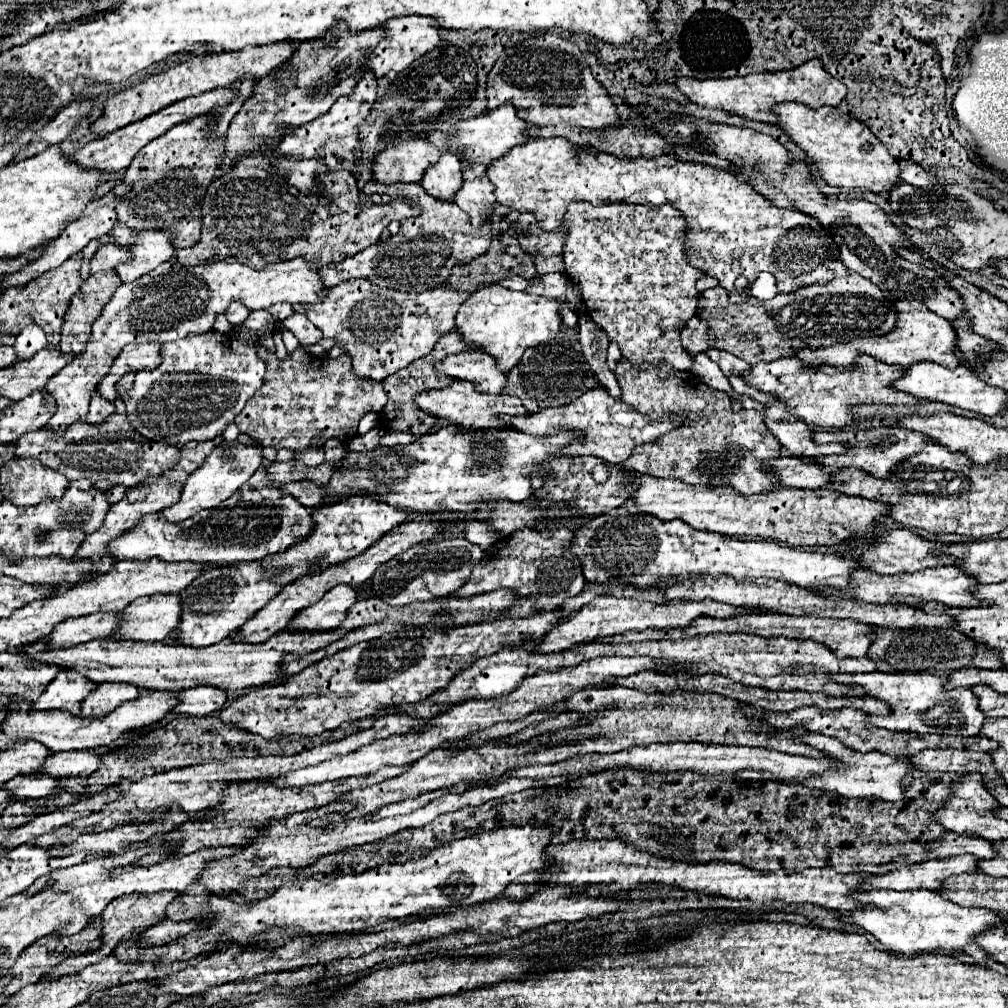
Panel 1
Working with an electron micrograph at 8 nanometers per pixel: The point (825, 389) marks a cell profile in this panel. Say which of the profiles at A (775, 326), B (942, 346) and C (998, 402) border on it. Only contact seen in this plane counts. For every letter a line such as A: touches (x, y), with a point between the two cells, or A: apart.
A: touches (773, 360)
B: touches (851, 368)
C: touches (902, 391)

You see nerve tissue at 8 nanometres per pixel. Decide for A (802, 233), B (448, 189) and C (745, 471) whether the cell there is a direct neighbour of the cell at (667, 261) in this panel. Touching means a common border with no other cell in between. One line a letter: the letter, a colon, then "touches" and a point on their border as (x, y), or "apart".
A: touches (648, 206)
B: apart
C: touches (647, 363)

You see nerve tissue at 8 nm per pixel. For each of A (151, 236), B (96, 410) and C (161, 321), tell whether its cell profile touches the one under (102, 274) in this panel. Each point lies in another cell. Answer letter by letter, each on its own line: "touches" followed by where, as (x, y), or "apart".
A: touches (122, 263)
B: apart
C: touches (96, 319)

